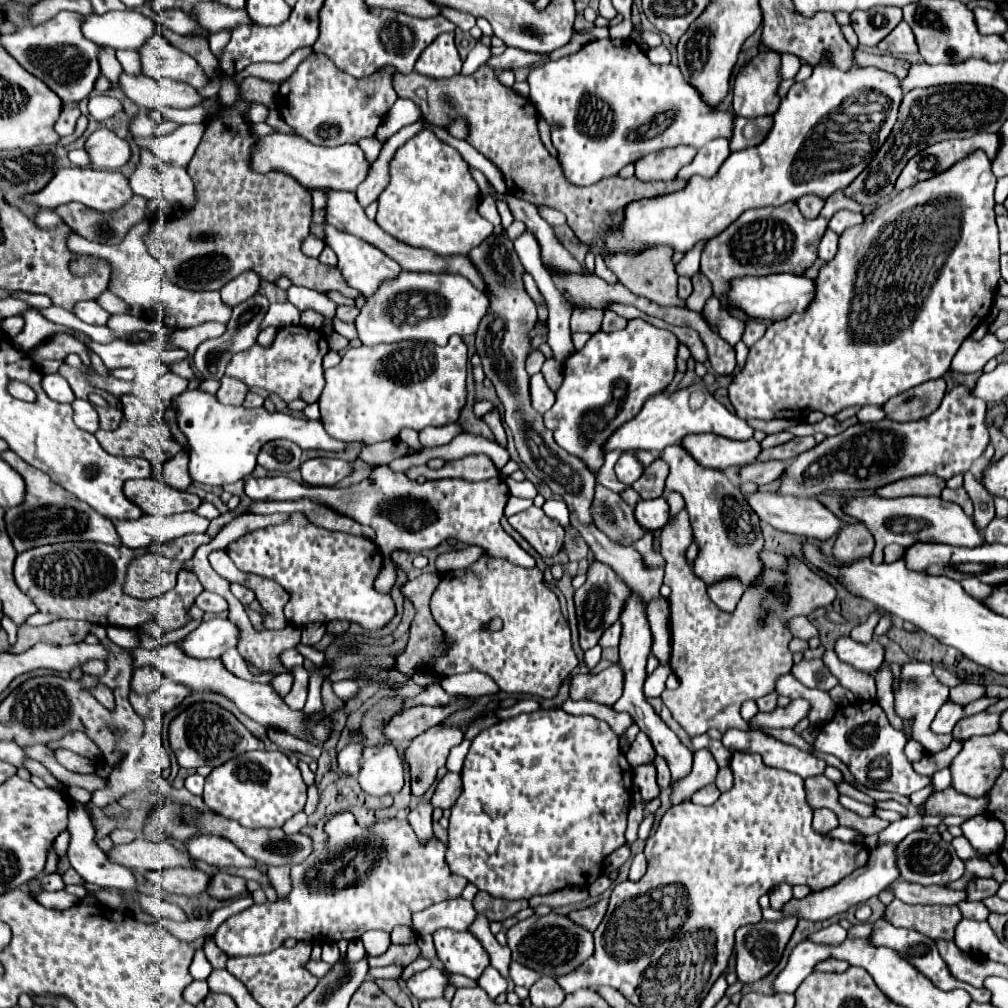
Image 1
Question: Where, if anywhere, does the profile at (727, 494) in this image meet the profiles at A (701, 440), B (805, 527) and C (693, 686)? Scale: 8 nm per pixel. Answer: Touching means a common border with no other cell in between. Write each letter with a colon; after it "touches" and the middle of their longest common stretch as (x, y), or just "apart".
A: touches (697, 461)
B: touches (751, 508)
C: touches (689, 522)

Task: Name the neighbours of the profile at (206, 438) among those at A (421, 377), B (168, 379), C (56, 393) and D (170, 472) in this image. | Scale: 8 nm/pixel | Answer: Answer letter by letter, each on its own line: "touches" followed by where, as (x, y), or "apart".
A: touches (329, 434)
B: touches (179, 394)
C: apart
D: touches (188, 467)

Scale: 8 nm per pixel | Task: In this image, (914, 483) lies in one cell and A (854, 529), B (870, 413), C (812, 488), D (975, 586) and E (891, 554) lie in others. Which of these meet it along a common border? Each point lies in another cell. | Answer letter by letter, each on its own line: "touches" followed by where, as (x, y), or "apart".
A: apart
B: apart
C: touches (911, 476)
D: apart
E: apart

